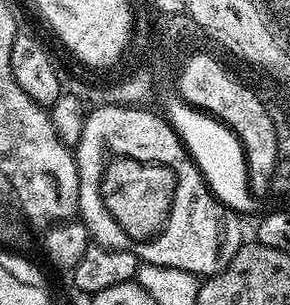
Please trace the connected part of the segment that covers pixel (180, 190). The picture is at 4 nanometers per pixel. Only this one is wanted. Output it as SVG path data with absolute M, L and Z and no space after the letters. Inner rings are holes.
M106 106L92 108L87 111L80 142L74 147L74 157L78 168L78 184L80 185L80 209L78 211L79 221L87 228L91 241L106 250L125 250L130 252L141 263L149 266L169 266L185 270L197 276L211 276L222 272L230 260L239 252L242 239L240 239L240 222L235 210L229 209L219 201L208 189L207 181L200 173L199 166L192 161L181 137L172 128L172 123L167 117L159 118L151 114L148 108L137 108L135 106Z

